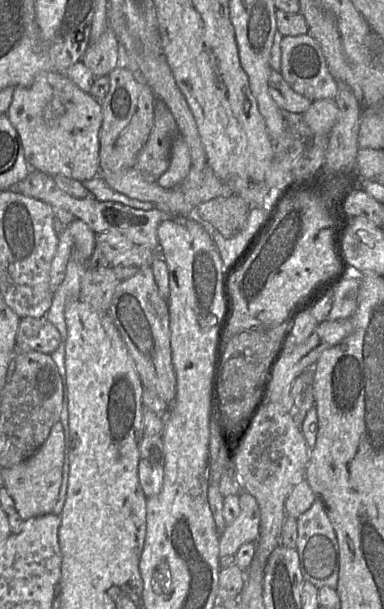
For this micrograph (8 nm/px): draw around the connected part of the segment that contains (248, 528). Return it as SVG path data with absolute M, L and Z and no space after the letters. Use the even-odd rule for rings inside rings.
M248 492L239 494L240 514L219 535L219 557L235 555L241 545L257 542L261 513L256 499Z

